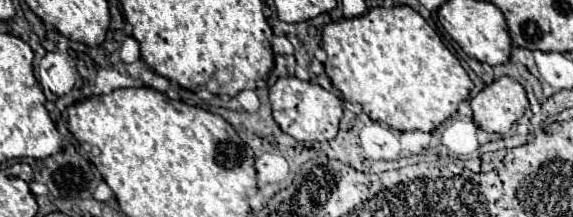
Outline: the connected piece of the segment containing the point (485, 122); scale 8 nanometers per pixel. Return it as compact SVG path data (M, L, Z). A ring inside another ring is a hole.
M509 75L485 85L485 89L471 99L473 121L487 133L505 135L527 107L529 101L525 87Z

